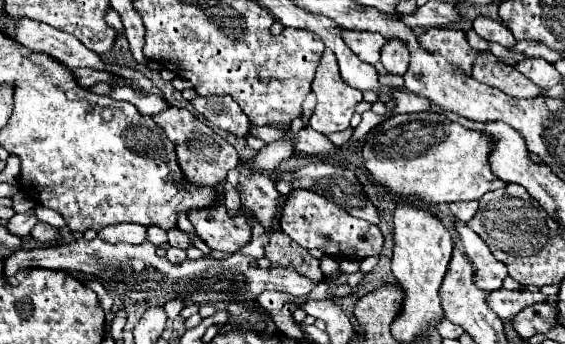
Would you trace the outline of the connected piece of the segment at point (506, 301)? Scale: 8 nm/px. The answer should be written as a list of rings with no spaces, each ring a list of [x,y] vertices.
[[[499,289],[489,293],[489,307],[493,309],[493,313],[497,313],[501,319],[511,321],[519,311],[523,311],[529,305],[547,301],[547,295],[543,293],[531,293],[531,291],[507,291],[507,289]]]

